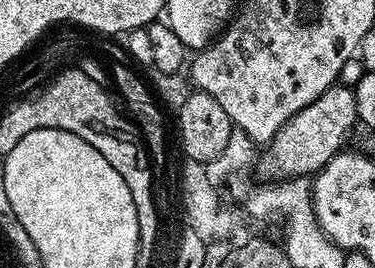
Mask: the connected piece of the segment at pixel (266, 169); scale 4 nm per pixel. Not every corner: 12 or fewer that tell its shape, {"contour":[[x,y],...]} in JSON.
{"contour":[[330,85],[255,160],[266,183],[317,174],[357,124],[353,88]]}

